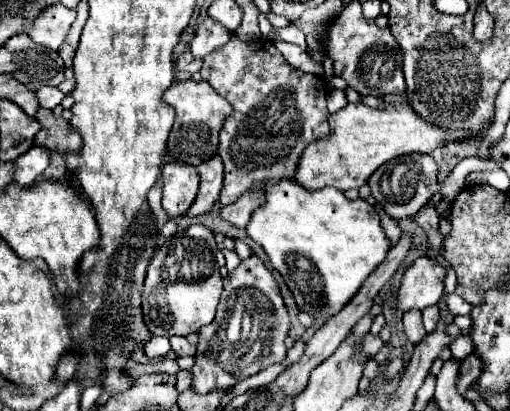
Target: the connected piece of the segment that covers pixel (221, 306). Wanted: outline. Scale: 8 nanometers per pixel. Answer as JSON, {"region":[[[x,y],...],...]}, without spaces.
{"region":[[[256,255],[244,259],[224,279],[224,291],[218,303],[216,319],[200,329],[196,363],[192,367],[192,387],[206,393],[214,387],[230,389],[246,377],[252,377],[272,363],[286,357],[286,337],[290,317],[272,271]]]}

